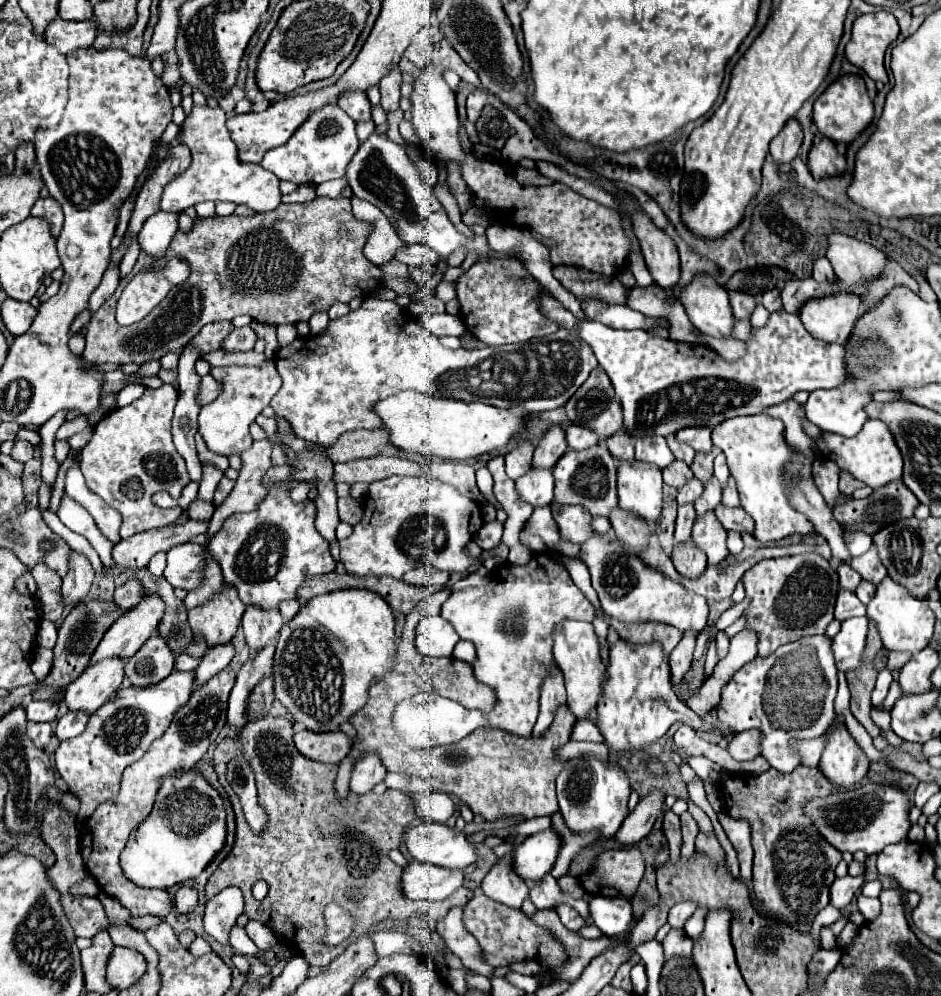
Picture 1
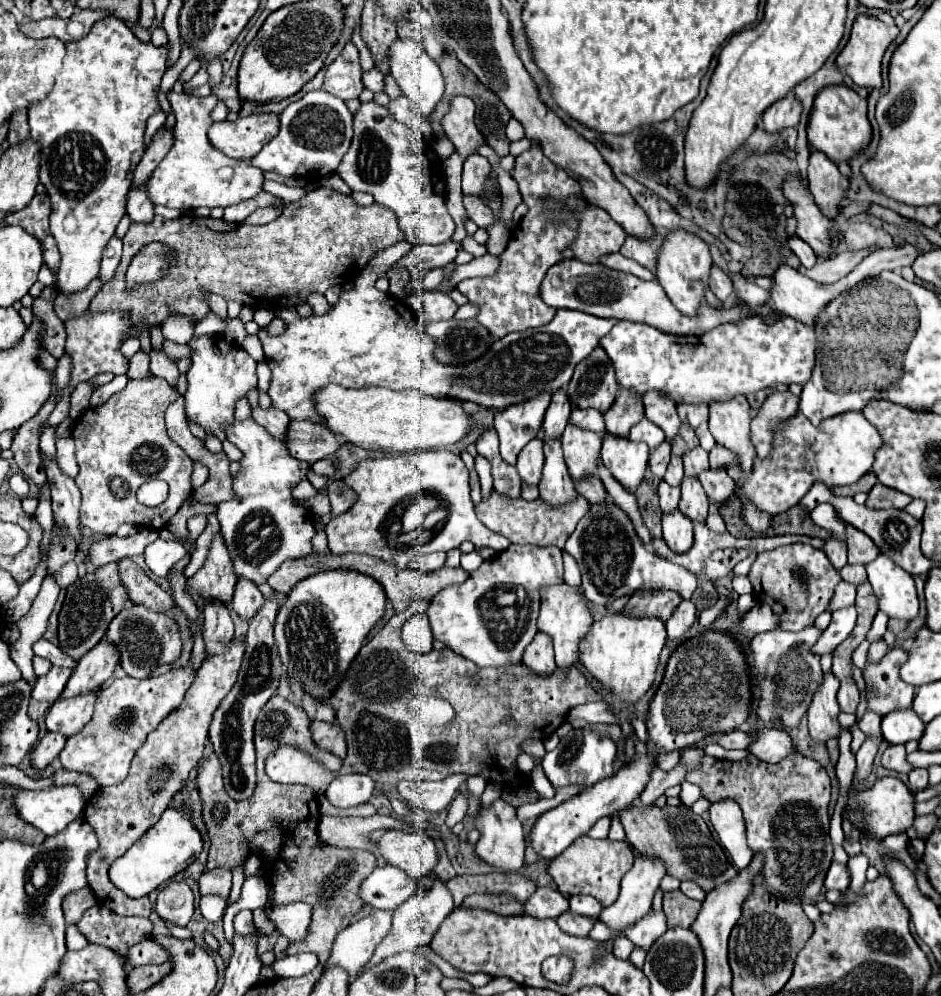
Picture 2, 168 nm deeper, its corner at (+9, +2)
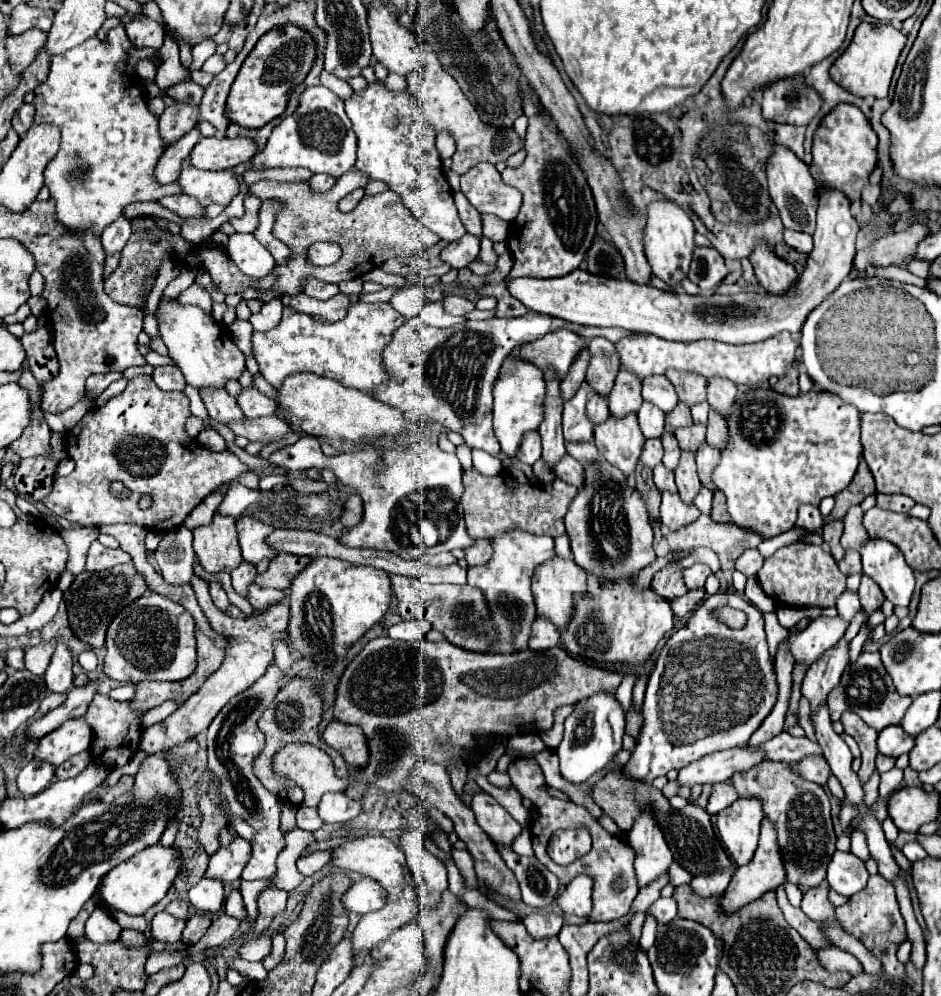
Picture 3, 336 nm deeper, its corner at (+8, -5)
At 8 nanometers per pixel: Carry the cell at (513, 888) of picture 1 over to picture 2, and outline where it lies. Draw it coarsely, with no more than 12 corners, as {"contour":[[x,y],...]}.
{"contour":[[494,800],[476,816],[476,856],[504,874],[524,866],[516,808]]}

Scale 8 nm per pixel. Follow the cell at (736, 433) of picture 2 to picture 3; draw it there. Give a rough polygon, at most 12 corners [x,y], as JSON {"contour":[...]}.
{"contour":[[723,377],[707,379],[707,401],[729,413],[737,387]]}

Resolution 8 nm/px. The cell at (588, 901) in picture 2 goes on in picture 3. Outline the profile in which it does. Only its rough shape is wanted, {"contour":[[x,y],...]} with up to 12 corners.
{"contour":[[577,875],[557,897],[567,915],[585,917],[591,911],[593,879]]}

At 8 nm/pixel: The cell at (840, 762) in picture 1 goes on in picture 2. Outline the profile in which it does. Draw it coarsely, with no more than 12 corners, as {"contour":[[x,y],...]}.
{"contour":[[824,674],[808,708],[810,738],[826,746],[840,738],[838,680]]}

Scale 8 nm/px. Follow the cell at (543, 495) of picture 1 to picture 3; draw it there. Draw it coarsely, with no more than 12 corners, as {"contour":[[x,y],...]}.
{"contour":[[527,431],[515,457],[533,465],[541,457],[539,431]]}

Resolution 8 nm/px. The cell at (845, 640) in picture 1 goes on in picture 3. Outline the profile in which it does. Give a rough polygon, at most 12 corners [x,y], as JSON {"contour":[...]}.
{"contour":[[845,589],[837,597],[839,617],[851,621],[861,611],[859,595]]}

